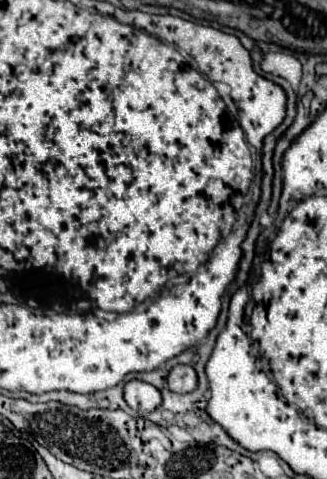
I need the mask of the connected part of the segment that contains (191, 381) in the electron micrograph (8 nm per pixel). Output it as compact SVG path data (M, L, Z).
M178 364L170 370L168 378L166 378L166 384L172 392L178 392L178 394L186 394L186 392L192 392L198 384L198 378L196 378L196 372L192 366L186 366L186 364Z

